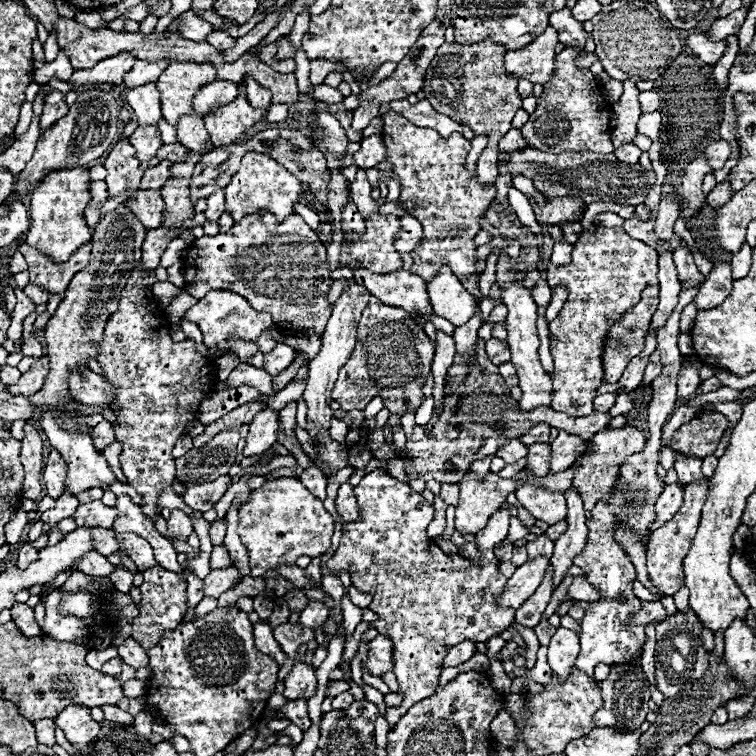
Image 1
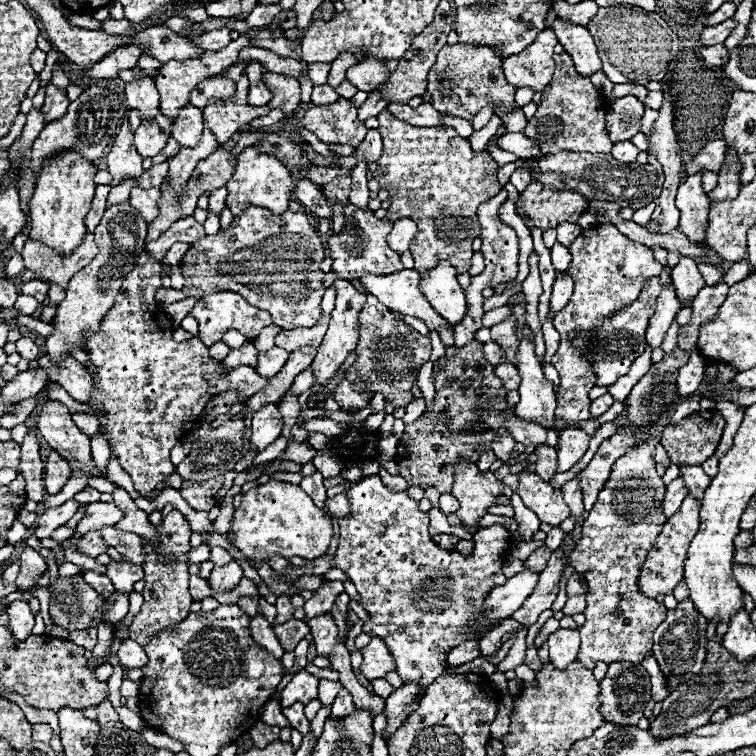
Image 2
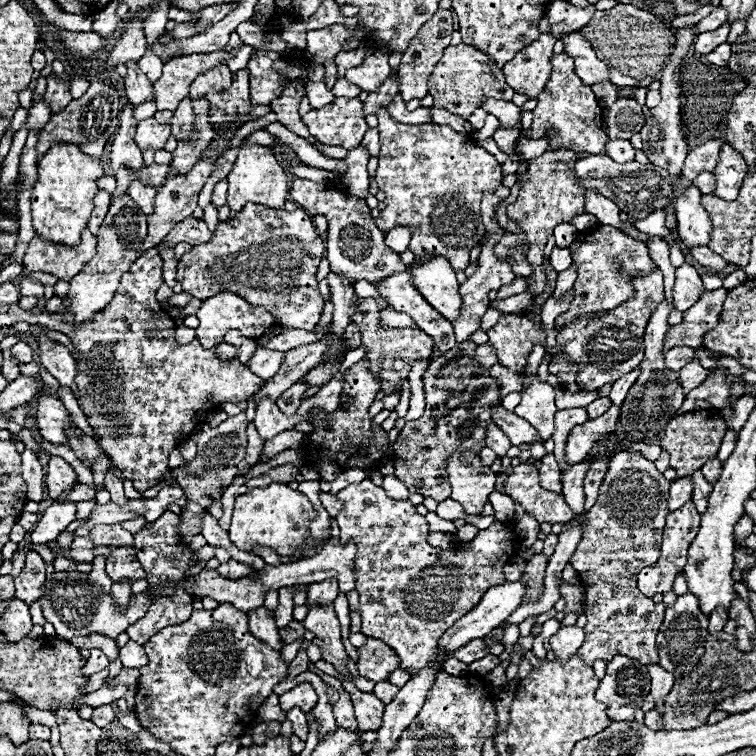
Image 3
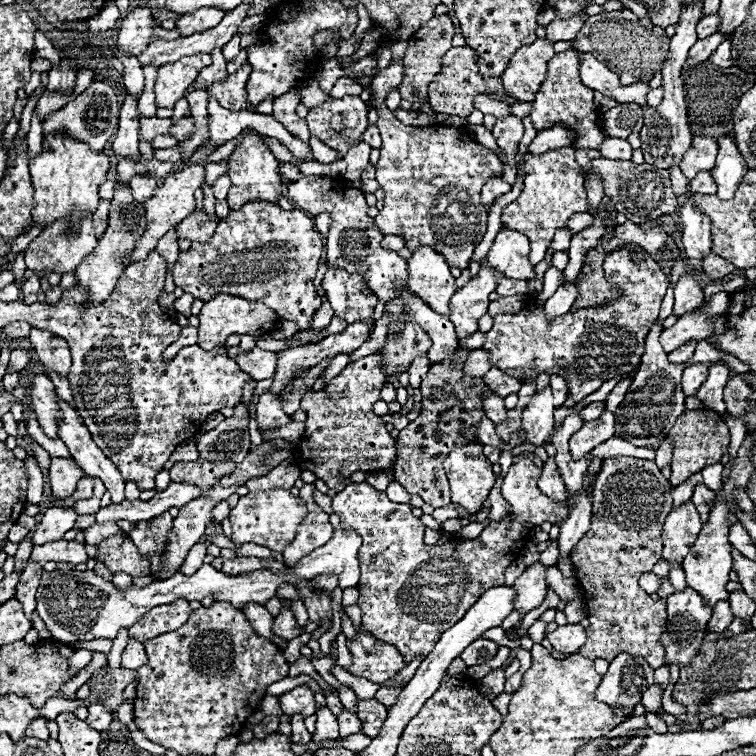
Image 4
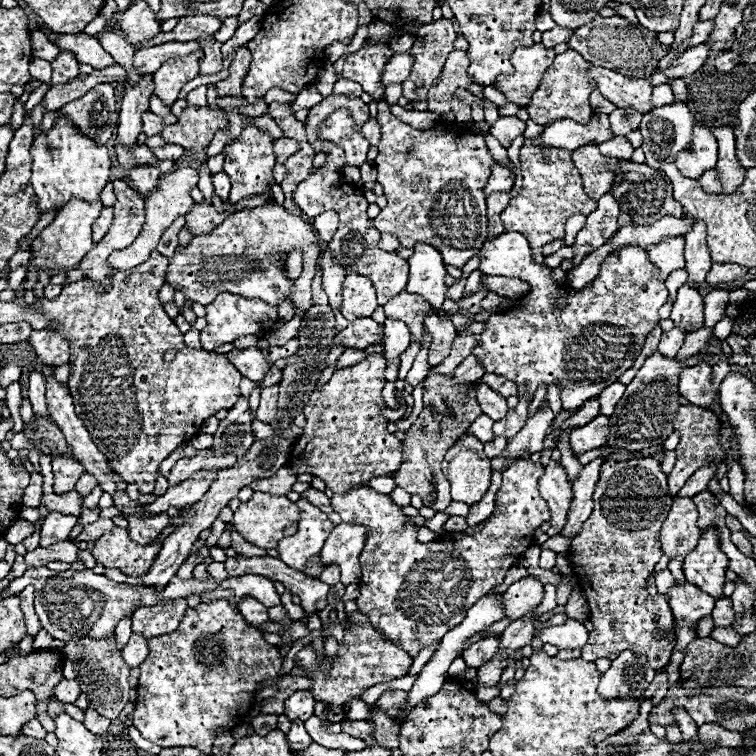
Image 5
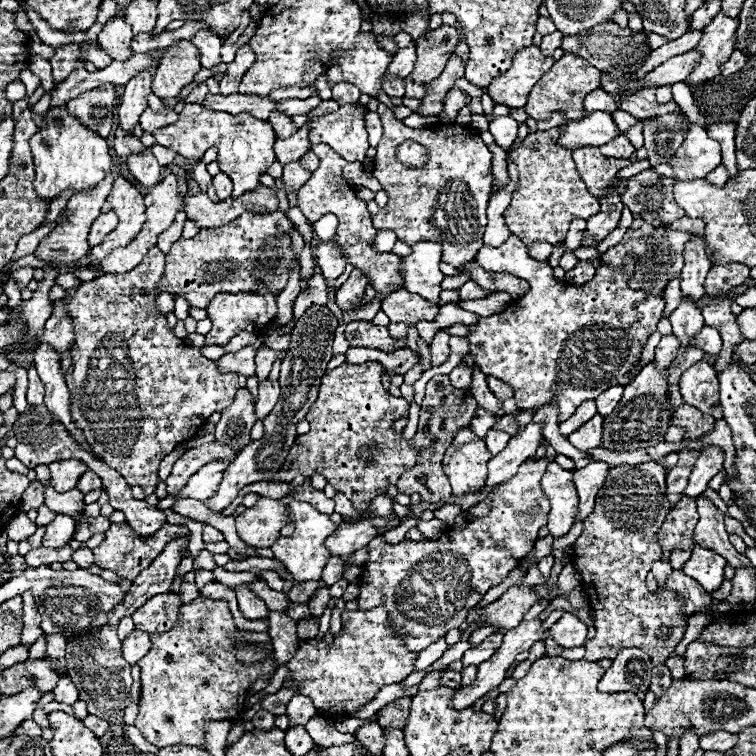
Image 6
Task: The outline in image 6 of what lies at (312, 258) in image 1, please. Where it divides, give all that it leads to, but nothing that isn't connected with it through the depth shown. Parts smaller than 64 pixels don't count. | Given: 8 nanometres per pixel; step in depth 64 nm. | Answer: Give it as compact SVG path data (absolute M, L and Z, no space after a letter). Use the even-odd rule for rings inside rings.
M280 210L272 214L244 212L220 228L202 228L190 240L180 238L166 254L166 272L156 286L156 296L160 292L170 292L174 298L186 298L192 308L208 308L210 300L220 292L236 294L240 290L254 290L258 294L268 294L268 288L250 280L250 270L256 266L258 248L266 242L266 238L290 232L290 226L292 222Z

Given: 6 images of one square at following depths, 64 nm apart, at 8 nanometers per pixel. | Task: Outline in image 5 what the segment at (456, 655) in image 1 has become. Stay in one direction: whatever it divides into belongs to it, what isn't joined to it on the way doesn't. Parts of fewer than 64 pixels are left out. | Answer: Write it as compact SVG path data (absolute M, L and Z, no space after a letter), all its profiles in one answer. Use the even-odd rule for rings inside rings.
M496 636L482 638L482 640L478 640L476 644L472 644L470 648L466 648L462 652L462 660L470 668L478 668L480 664L488 662L494 656L494 652L498 650L498 646L500 646L500 638L496 638Z

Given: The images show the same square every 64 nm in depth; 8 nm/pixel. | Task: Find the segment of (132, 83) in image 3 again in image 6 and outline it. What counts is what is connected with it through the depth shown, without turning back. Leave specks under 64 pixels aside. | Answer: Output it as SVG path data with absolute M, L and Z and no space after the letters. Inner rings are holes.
M118 12L110 18L98 36L100 48L110 54L114 60L128 60L130 56L130 42L132 42L132 28L124 22L124 14Z

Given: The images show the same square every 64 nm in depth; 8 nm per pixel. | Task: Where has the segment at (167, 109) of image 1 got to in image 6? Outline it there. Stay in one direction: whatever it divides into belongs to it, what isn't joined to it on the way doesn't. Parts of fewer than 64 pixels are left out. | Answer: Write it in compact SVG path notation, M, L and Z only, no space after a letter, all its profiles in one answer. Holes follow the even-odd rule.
M180 40L166 48L152 76L152 92L160 98L176 98L184 82L192 82L200 70L198 50L188 40Z

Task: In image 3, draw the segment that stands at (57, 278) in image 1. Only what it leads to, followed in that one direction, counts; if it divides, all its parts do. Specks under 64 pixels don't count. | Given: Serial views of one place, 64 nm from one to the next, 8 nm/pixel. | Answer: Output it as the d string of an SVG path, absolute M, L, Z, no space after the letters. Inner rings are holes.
M84 228L80 244L76 248L64 248L64 244L52 244L50 240L32 238L24 256L24 268L28 272L46 272L58 276L58 280L70 280L80 268L96 254L96 236Z

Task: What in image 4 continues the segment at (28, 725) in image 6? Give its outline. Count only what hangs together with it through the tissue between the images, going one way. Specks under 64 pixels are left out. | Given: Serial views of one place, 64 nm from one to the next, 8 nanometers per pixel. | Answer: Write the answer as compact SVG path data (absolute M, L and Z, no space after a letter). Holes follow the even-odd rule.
M44 718L32 720L30 726L26 728L26 736L28 736L28 738L40 738L40 740L46 740L46 738L48 738L48 730L46 730Z

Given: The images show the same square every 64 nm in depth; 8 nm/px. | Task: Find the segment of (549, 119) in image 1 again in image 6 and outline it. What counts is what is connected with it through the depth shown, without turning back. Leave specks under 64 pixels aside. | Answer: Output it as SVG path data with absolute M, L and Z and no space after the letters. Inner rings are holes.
M564 54L552 66L552 70L538 80L536 88L532 88L524 110L528 112L528 116L532 116L536 120L546 120L546 118L550 118L552 112L562 112L570 120L580 120L584 116L584 104L582 104L584 98L590 92L594 92L598 86L600 86L600 70L592 68L586 60L582 60L574 54Z

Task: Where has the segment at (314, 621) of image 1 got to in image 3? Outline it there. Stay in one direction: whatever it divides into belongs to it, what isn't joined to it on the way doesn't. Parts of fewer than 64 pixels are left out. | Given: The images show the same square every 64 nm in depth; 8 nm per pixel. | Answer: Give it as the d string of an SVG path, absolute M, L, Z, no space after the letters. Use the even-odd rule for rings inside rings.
M336 578L310 584L310 588L308 588L308 602L306 604L330 604L338 596L338 592L340 590L338 590Z

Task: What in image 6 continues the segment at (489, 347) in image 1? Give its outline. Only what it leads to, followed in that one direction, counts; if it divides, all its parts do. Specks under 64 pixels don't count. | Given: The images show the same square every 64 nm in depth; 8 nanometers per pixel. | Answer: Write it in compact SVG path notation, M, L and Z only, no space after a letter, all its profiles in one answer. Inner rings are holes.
M456 366L452 372L450 372L450 380L456 388L468 388L470 380L472 380L472 370L466 368L466 366Z

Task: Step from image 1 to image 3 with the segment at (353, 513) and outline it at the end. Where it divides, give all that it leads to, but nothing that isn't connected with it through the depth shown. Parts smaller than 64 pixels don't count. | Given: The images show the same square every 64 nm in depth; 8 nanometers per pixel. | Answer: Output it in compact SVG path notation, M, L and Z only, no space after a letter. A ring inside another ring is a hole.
M322 492L320 502L322 502L322 506L328 510L328 514L330 514L330 516L336 516L336 514L340 512L340 508L342 508L342 504L336 500L336 496L326 494L326 492Z

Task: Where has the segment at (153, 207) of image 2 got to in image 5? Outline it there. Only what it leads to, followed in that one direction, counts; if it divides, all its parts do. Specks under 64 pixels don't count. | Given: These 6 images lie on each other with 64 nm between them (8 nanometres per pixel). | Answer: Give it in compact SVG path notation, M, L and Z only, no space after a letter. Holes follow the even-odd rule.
M156 164L154 166L134 166L130 170L130 180L132 180L132 186L136 188L136 192L144 198L158 186L160 168Z

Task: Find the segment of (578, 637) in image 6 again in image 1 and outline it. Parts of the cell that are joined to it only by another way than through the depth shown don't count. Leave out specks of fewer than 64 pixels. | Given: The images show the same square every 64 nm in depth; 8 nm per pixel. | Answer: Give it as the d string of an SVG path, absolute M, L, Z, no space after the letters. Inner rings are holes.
M558 628L554 632L548 644L548 664L562 680L570 674L570 668L574 666L578 650L580 650L580 644L578 644L576 632L566 628Z

